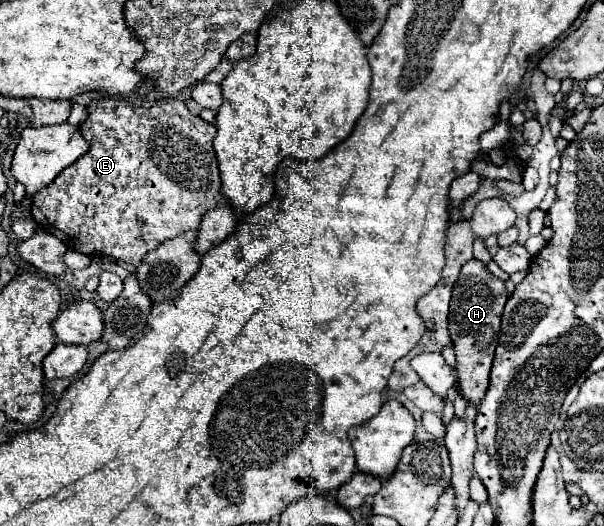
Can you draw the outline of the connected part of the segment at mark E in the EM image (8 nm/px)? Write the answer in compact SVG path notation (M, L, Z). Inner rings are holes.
M141 86L125 98L91 102L87 112L89 116L79 130L91 144L89 152L31 198L33 220L43 230L67 242L69 250L87 256L111 256L139 266L143 256L155 250L163 240L187 230L197 230L203 214L223 202L217 156L213 150L217 128L191 114L183 100L165 98L151 90L151 86Z

